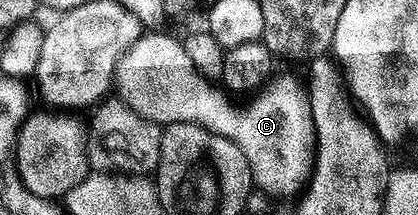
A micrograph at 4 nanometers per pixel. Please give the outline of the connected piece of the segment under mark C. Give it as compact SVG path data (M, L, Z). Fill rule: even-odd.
M159 33L140 34L115 65L113 87L124 105L151 123L196 123L199 127L225 137L242 153L250 171L251 182L256 188L259 186L265 194L276 195L279 199L285 198L286 195L298 196L310 180L311 168L315 161L315 126L311 120L311 103L307 99L304 84L300 80L298 83L291 75L276 74L250 96L252 99L244 107L238 107L227 100L229 95L226 90L218 86L215 88L210 78L200 75L195 70L182 42L171 35L155 34Z

